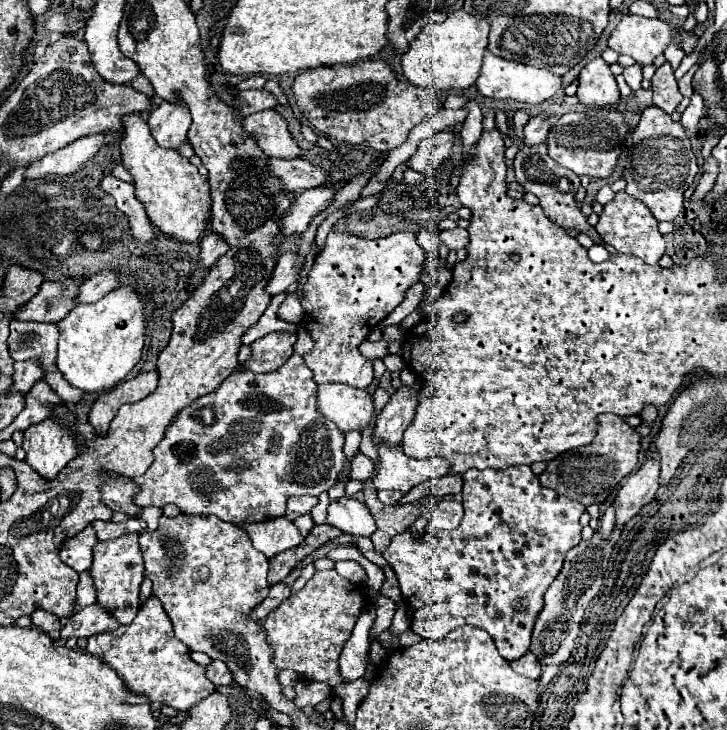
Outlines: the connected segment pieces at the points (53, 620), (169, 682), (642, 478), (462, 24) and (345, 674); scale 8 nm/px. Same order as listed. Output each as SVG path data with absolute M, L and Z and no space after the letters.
M40 610L40 612L34 612L30 618L32 618L32 624L34 624L38 630L42 630L44 634L48 634L52 640L58 640L58 638L60 638L60 628L62 628L62 624L60 624L60 618L58 618L58 616L52 616L50 612Z
M154 594L142 602L132 624L120 624L112 632L90 636L86 650L116 670L128 692L148 696L148 700L158 700L176 710L188 710L214 690L214 684L206 678L206 668L192 662L190 650L176 640L172 622Z
M650 452L648 460L640 466L640 470L624 478L612 502L616 512L616 526L626 524L632 516L640 512L644 504L648 504L654 498L658 490L658 474L660 474L660 466L658 466L656 454Z
M464 10L452 12L442 24L436 22L426 24L420 30L418 38L410 44L408 52L402 56L404 76L416 86L442 90L442 92L454 92L472 86L482 66L488 32L490 28L486 20L480 20Z
M366 606L352 630L350 640L344 644L344 650L340 654L340 676L344 682L352 682L364 676L366 670L366 658L368 658L368 630L376 618L376 608Z

